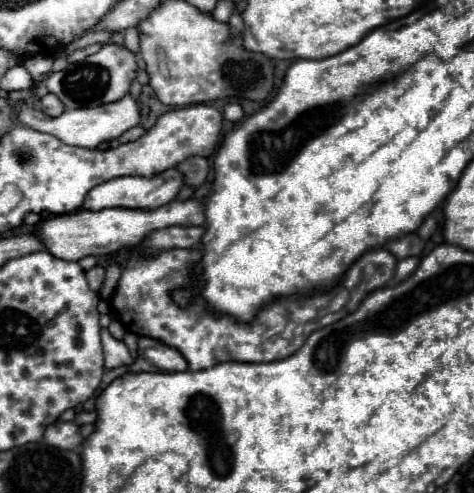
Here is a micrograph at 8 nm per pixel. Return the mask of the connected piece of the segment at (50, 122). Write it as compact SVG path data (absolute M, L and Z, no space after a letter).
M130 95L122 97L116 103L100 105L100 107L94 107L94 109L68 109L60 117L48 117L40 109L34 109L34 107L26 105L24 101L16 101L16 103L18 103L18 109L20 109L18 111L18 121L22 125L26 125L30 129L50 133L50 135L58 137L60 141L66 141L68 145L88 147L88 149L98 147L98 143L102 143L102 141L112 141L112 139L120 137L124 131L128 131L128 129L132 129L140 123L138 105L134 103L134 99Z

